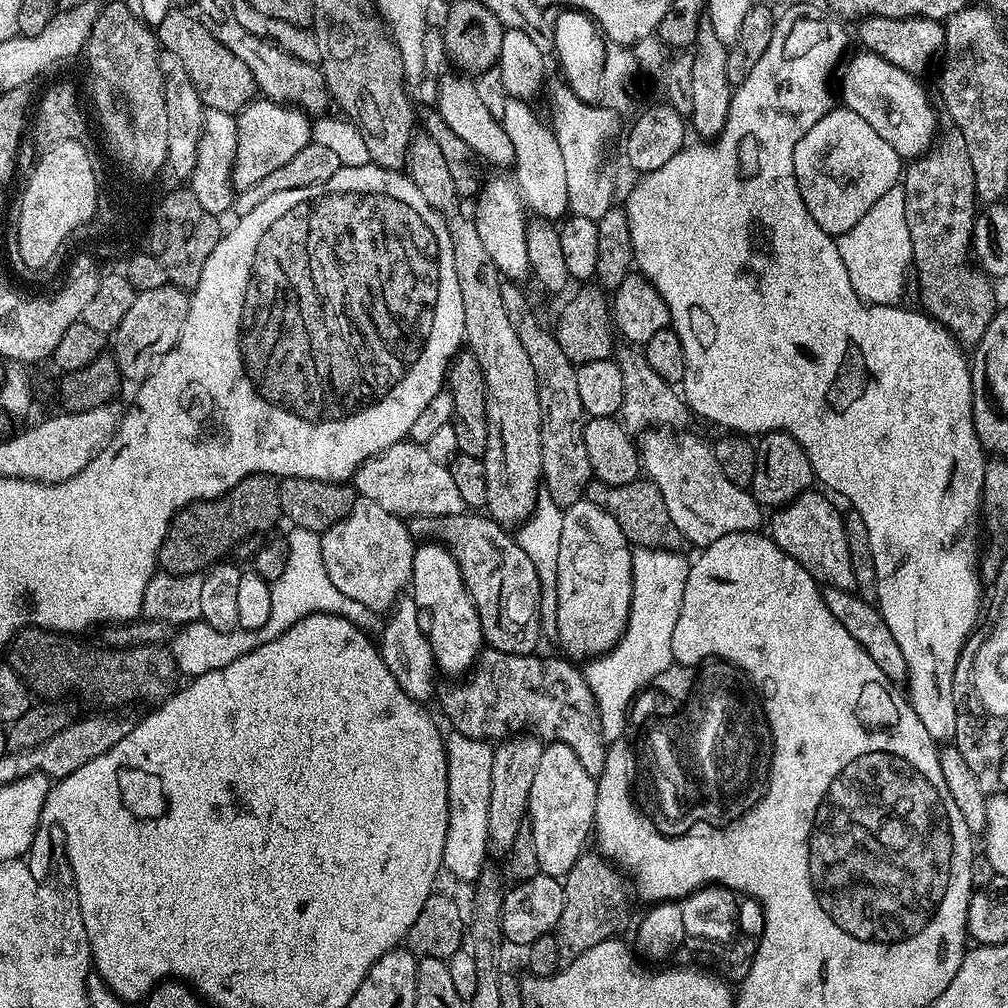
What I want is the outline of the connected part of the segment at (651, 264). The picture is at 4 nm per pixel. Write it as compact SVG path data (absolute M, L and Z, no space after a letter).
M793 6L787 9L784 17L781 15L777 19L776 28L773 30L772 37L770 38L770 46L766 46L762 58L758 58L758 62L754 62L754 70L750 70L750 74L746 74L746 78L741 84L735 85L732 101L730 102L730 114L726 114L726 126L722 126L720 135L715 137L714 142L689 143L687 146L681 148L678 154L674 154L674 158L670 158L670 162L666 162L666 166L661 166L659 170L654 170L653 172L645 172L637 179L640 181L633 186L632 193L628 196L628 204L626 203L628 221L630 222L630 240L634 246L634 258L636 259L635 267L641 276L646 277L655 286L658 294L662 294L662 302L666 302L666 306L670 310L671 327L676 329L678 338L682 338L682 350L686 354L686 374L682 381L682 395L684 403L688 406L689 413L692 413L695 417L696 415L701 416L702 419L709 420L712 424L717 424L720 430L727 430L732 434L753 434L752 432L756 432L755 434L766 432L785 432L786 434L790 434L806 450L806 458L810 458L813 477L819 483L821 480L825 484L823 487L829 493L837 492L838 495L845 496L852 503L849 504L851 511L862 514L862 522L866 522L866 530L870 534L870 550L874 554L874 570L876 571L876 581L878 582L876 604L879 607L882 618L886 622L886 626L890 626L890 634L894 634L894 638L898 642L898 647L902 650L902 658L906 658L906 666L908 667L906 695L908 697L908 703L912 705L914 714L918 714L918 722L922 722L922 726L926 726L926 734L930 734L932 740L937 742L952 742L956 739L956 708L954 695L951 694L951 686L954 683L956 663L965 651L964 643L967 642L968 635L971 634L972 627L975 626L976 619L980 616L980 580L982 581L981 573L978 571L978 556L976 560L975 542L972 540L956 540L956 535L975 516L979 517L981 515L982 497L984 494L986 453L984 447L980 444L978 434L974 430L974 418L972 417L972 369L965 349L961 347L942 325L937 324L927 312L923 310L907 312L904 306L865 304L860 299L859 294L854 290L854 286L850 286L850 274L846 274L846 262L842 262L842 254L838 254L836 240L830 234L826 234L826 230L822 230L822 226L818 226L818 222L814 222L814 218L810 218L810 210L806 210L806 202L802 202L802 194L798 190L798 182L794 174L794 146L798 146L798 142L802 142L802 134L806 134L806 130L810 130L810 126L814 126L814 122L818 122L827 112L831 112L834 107L832 92L828 89L828 79L832 76L832 67L836 63L838 63L837 65L841 63L840 55L848 48L848 36L844 33L844 28L840 25L843 23L839 19L831 18L832 20L827 20L824 16L800 16L798 8Z

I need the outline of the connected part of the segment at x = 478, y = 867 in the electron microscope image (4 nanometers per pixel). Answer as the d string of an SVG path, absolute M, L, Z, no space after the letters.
M455 730L450 734L445 737L444 745L447 756L448 820L443 867L456 879L472 884L483 872L486 852L490 850L490 781L495 749L489 741L472 739Z

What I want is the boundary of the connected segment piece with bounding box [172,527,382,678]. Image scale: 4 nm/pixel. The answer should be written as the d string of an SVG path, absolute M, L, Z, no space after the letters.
M293 527L292 533L286 536L288 542L288 557L286 558L286 570L277 580L271 581L272 593L270 594L270 618L266 624L257 631L246 631L238 628L232 632L220 632L204 621L196 621L182 626L178 636L173 637L172 653L176 660L176 666L181 675L195 678L211 670L224 669L231 662L244 657L260 645L273 641L294 622L306 618L315 612L325 612L346 618L354 622L364 632L376 634L381 631L381 617L374 610L362 606L362 602L354 602L354 598L346 598L334 582L330 582L330 574L326 574L326 565L322 560L321 533L311 532Z

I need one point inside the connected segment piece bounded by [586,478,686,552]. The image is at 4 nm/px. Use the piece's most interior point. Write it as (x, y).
(637, 507)

